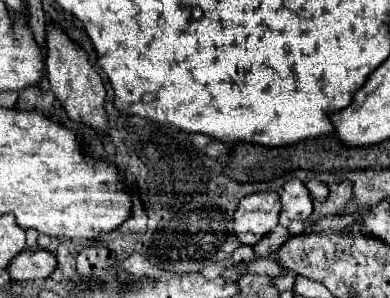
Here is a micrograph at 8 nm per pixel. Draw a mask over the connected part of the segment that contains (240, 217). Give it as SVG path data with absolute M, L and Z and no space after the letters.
M277 191L251 193L239 201L235 211L235 235L243 245L255 245L273 227L277 227L277 217L281 209Z

